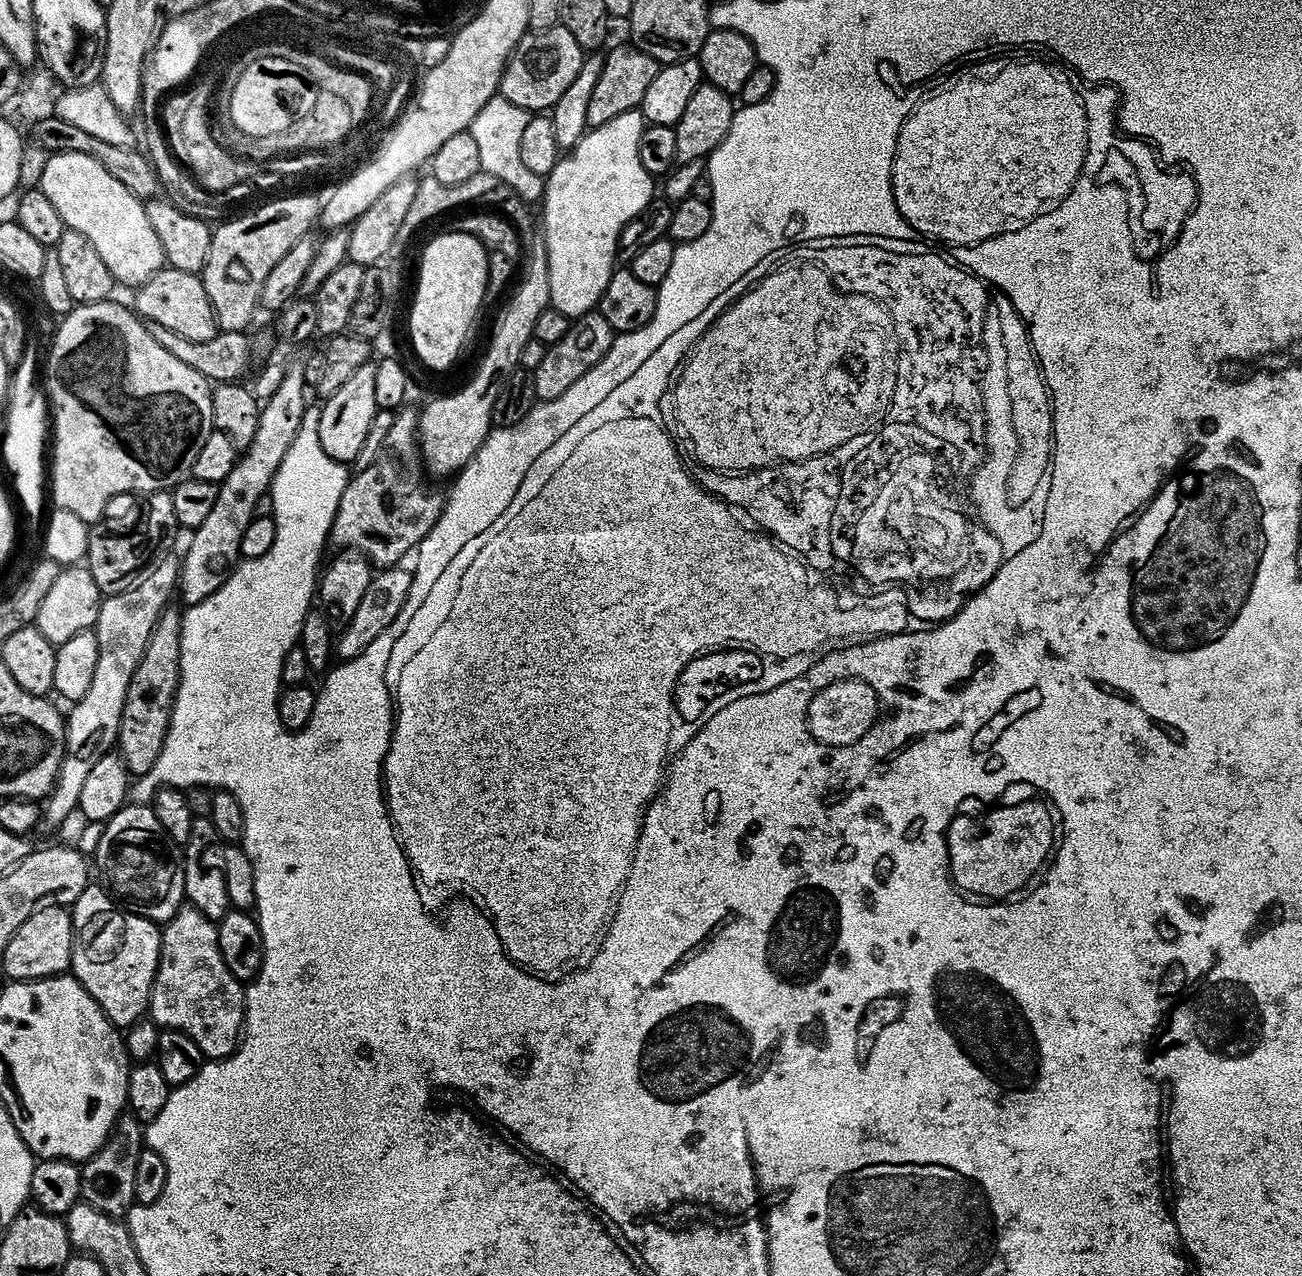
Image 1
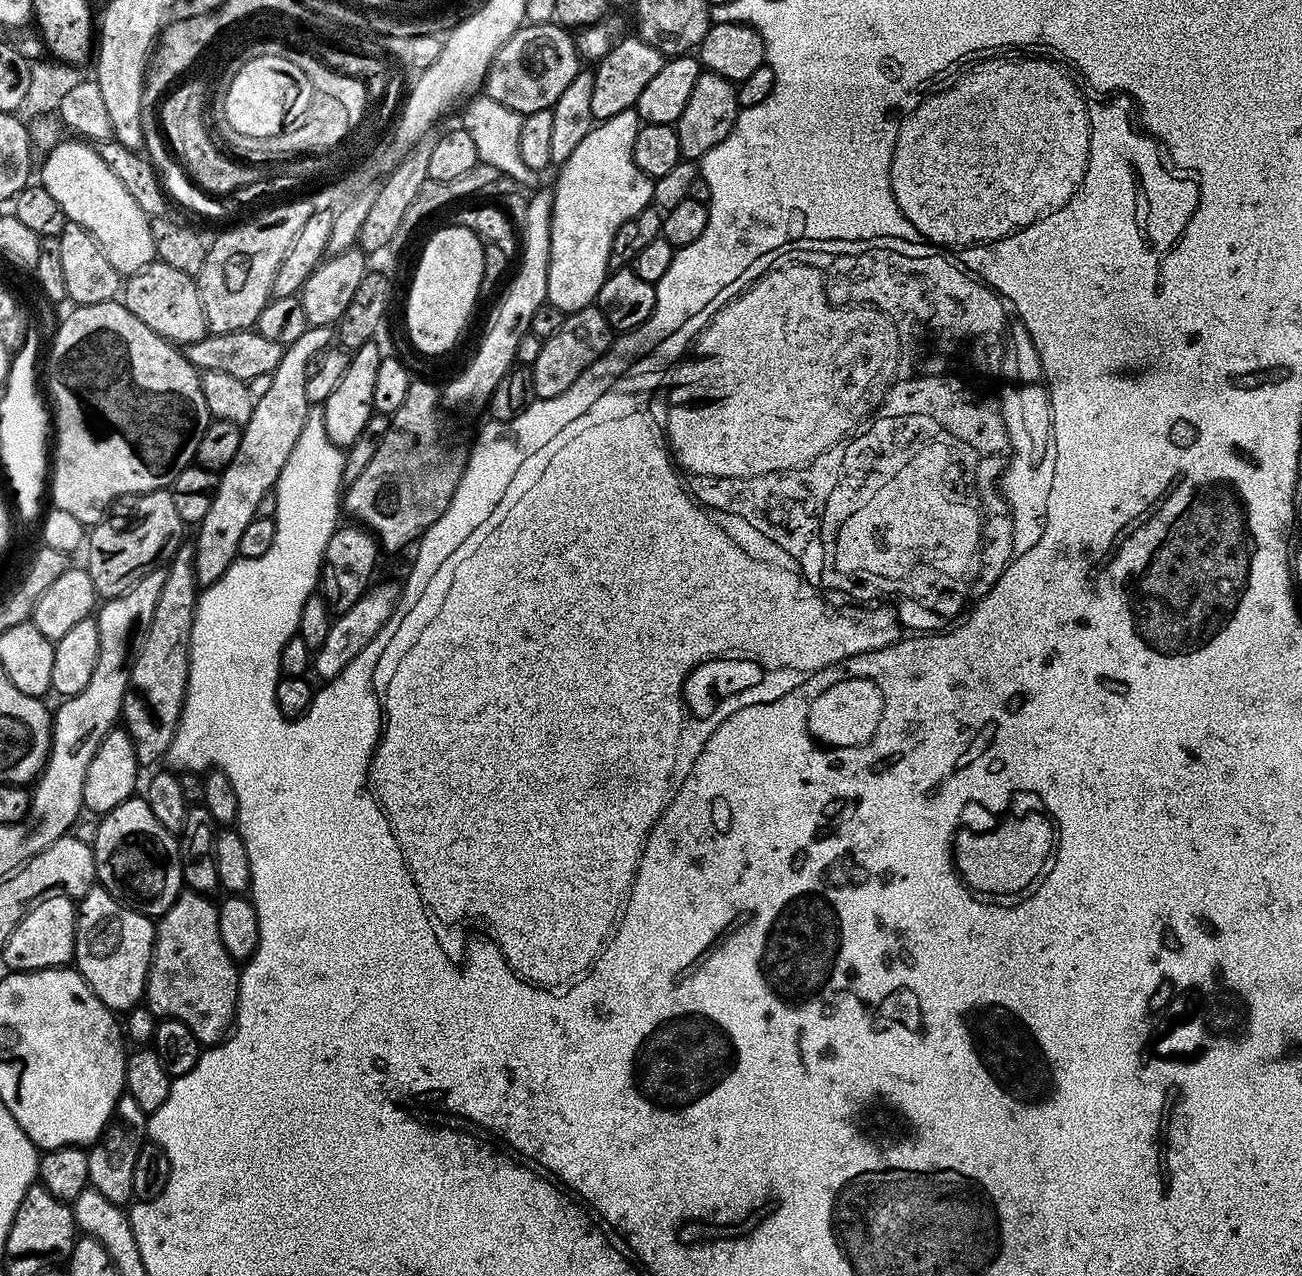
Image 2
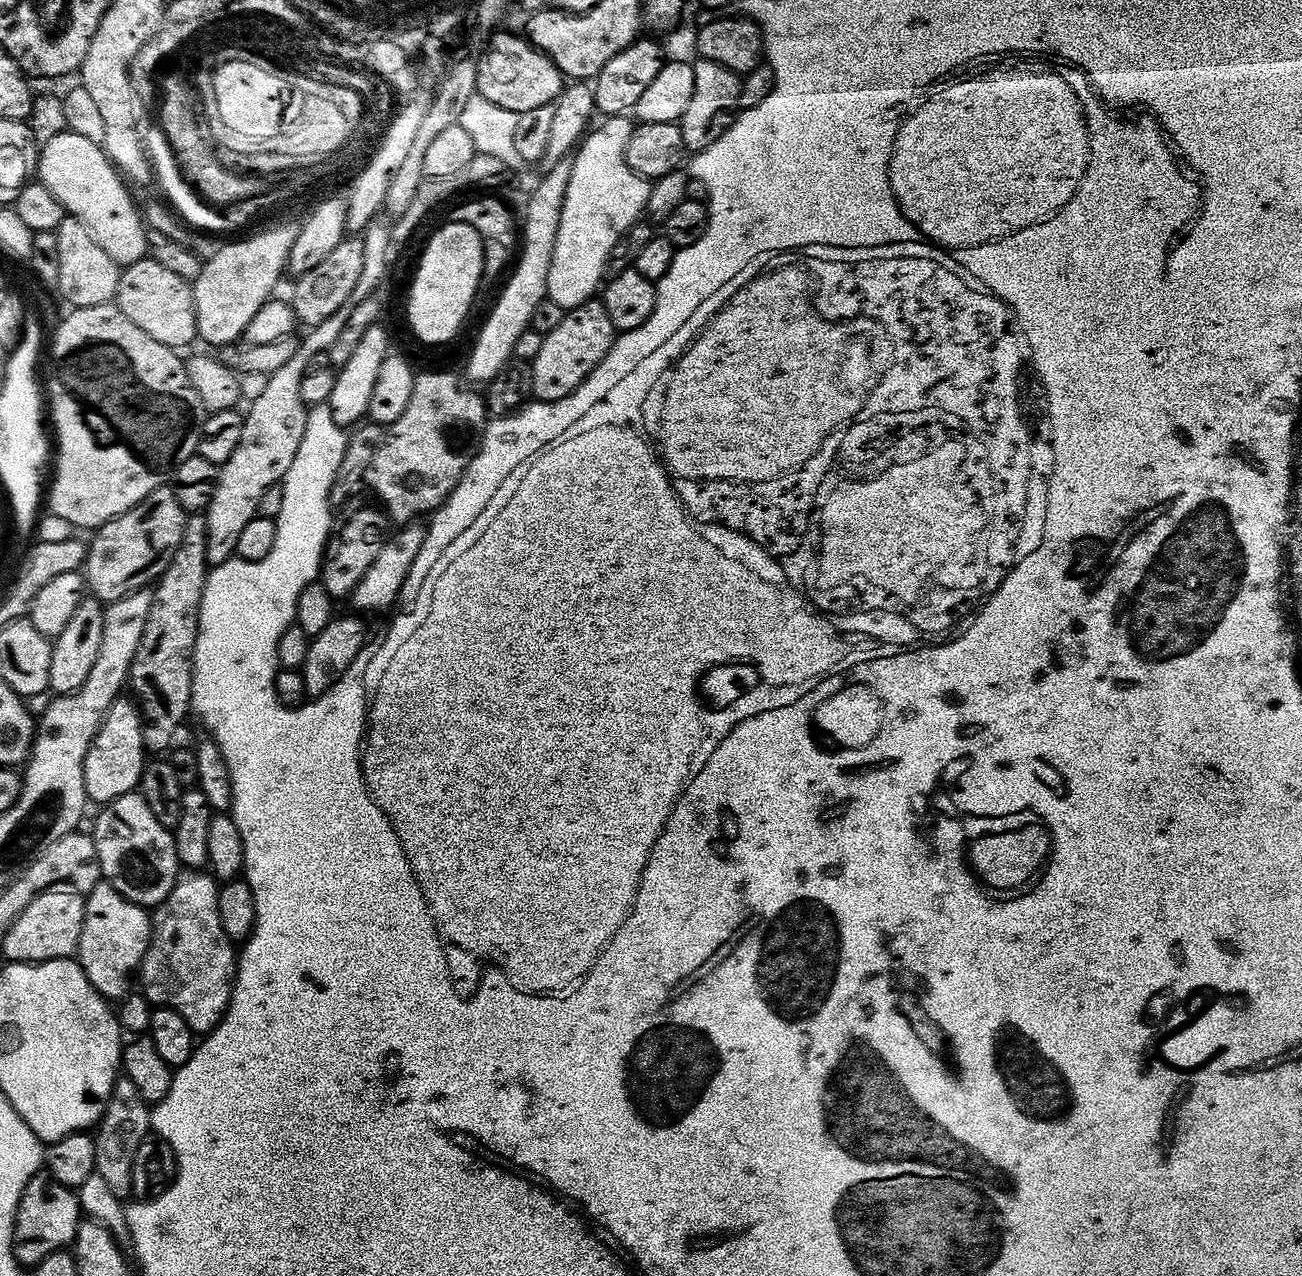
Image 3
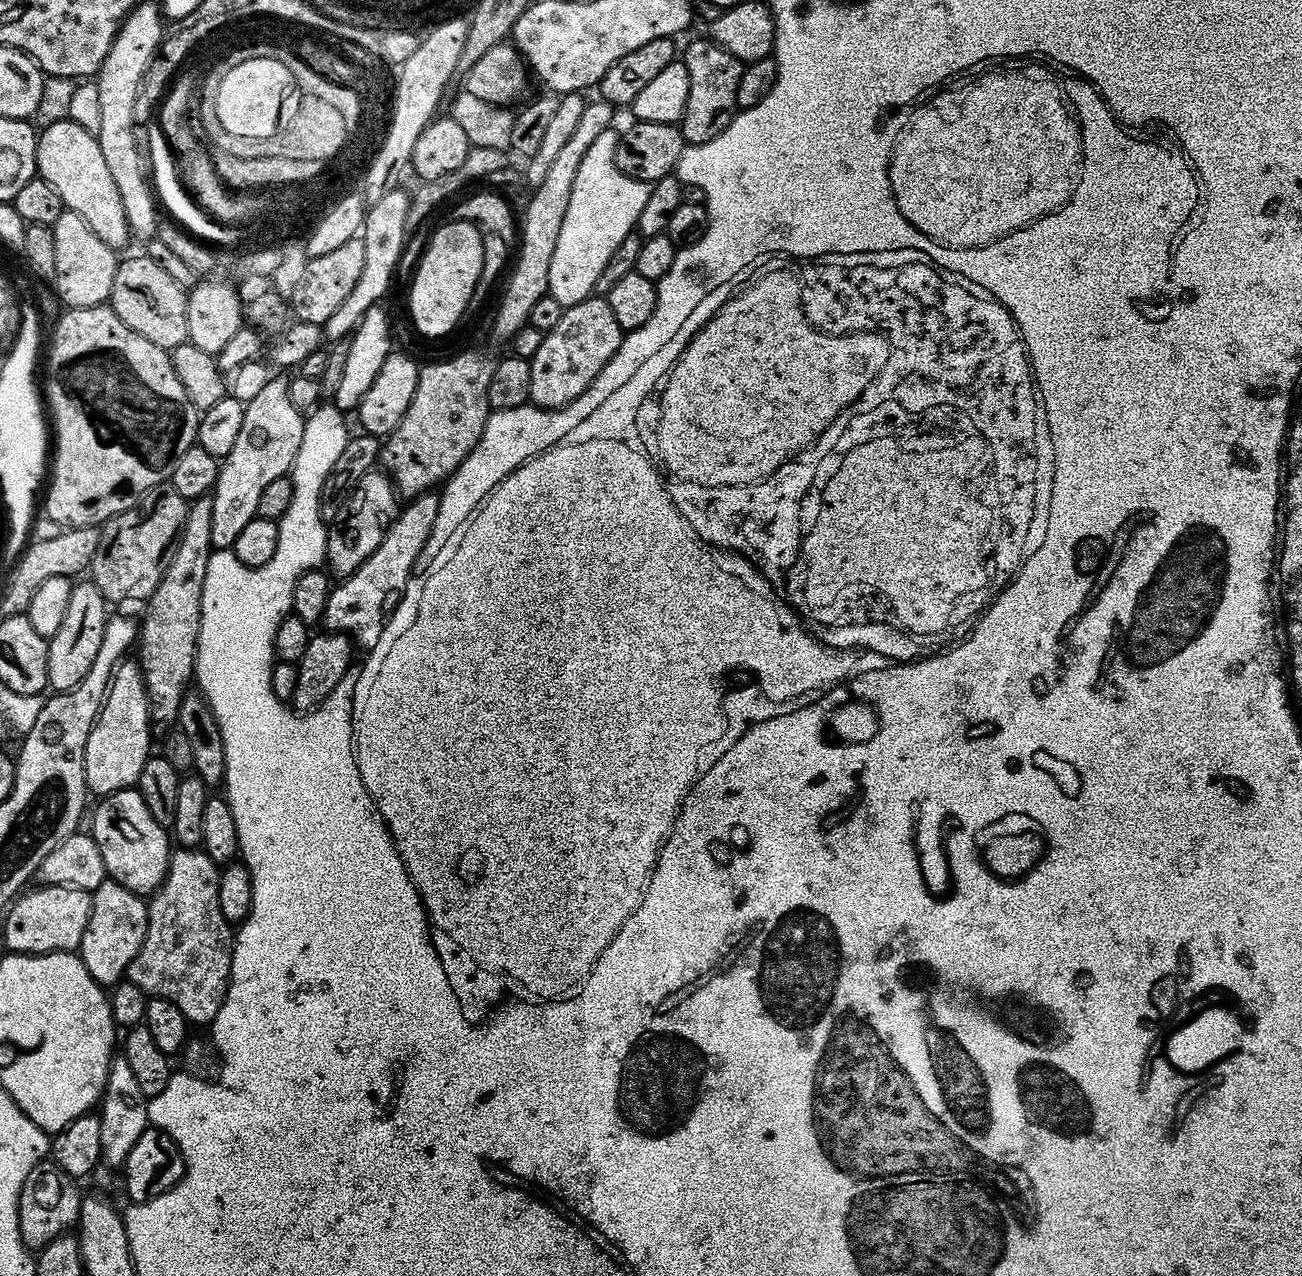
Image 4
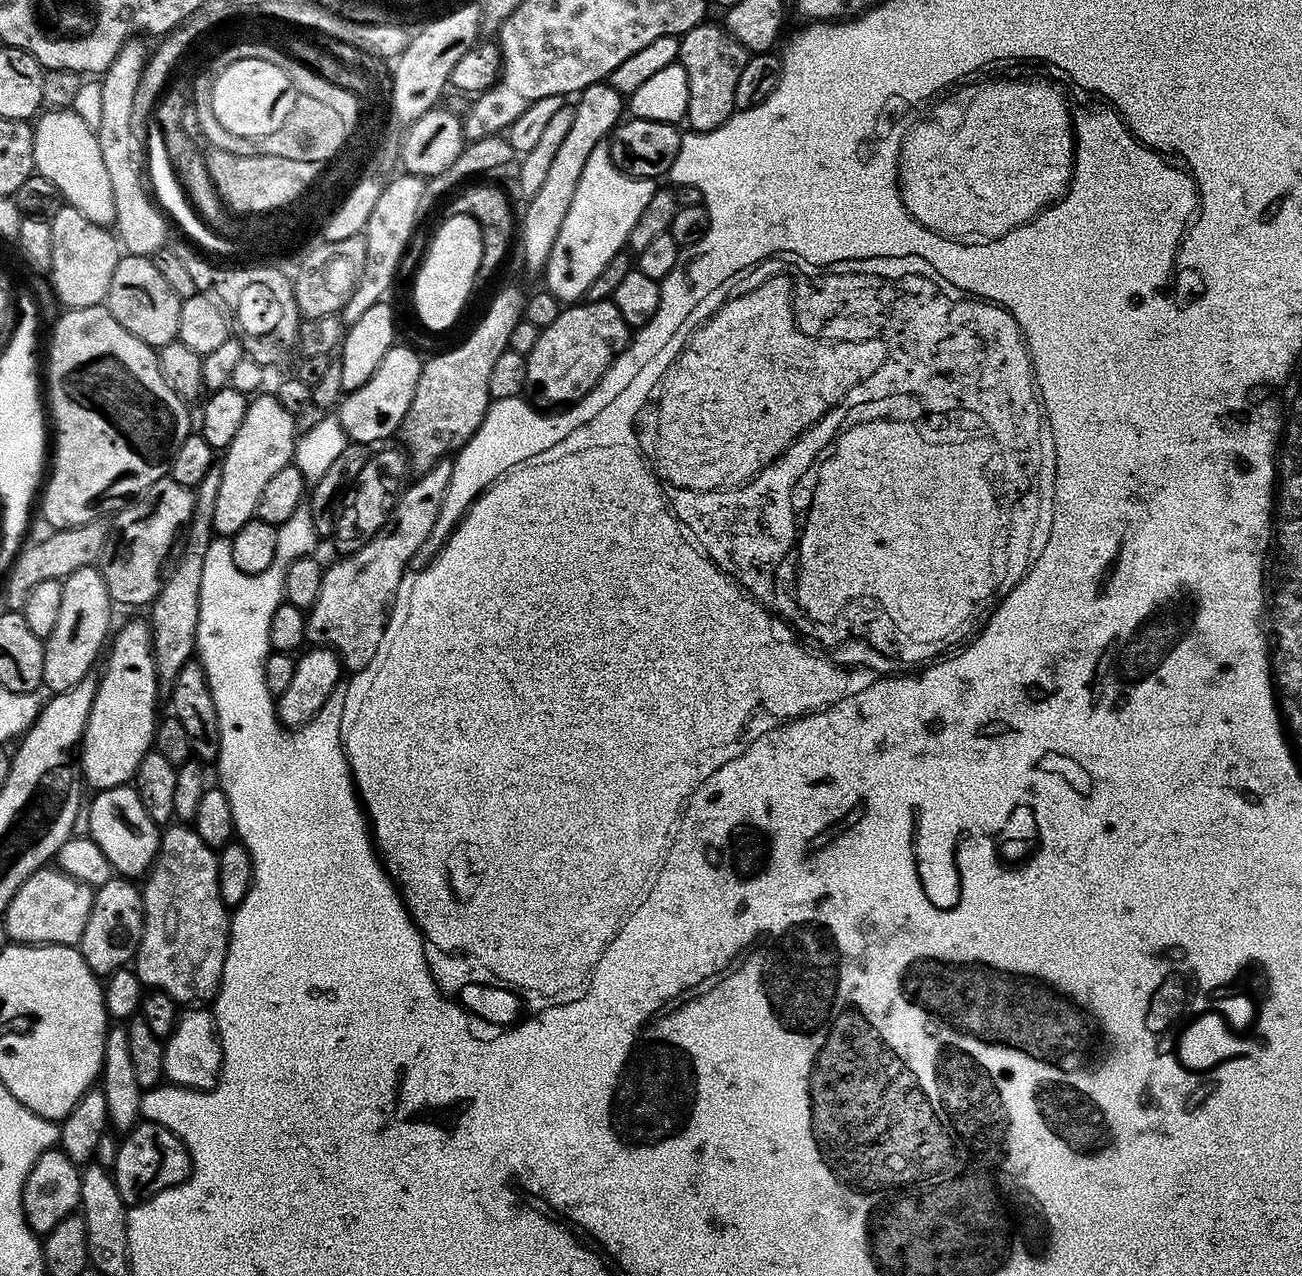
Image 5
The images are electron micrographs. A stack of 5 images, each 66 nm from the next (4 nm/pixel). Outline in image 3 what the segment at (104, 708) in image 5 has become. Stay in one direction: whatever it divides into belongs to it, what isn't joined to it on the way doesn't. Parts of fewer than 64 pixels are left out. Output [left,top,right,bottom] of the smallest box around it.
[84,698,146,806]

